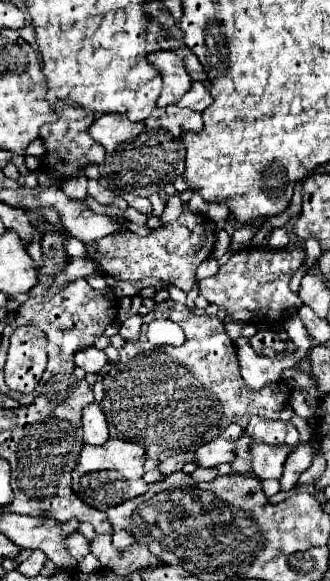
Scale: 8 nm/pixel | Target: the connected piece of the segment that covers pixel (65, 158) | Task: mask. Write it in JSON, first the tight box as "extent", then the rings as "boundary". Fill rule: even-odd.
{"extent":[40,101,104,177],"boundary":[[[56,101],[54,111],[58,113],[58,121],[44,125],[40,129],[40,137],[46,143],[44,163],[48,167],[48,173],[52,173],[54,177],[72,177],[86,165],[92,165],[92,163],[102,165],[104,163],[104,147],[100,143],[96,143],[92,137],[88,137],[88,133],[82,133],[82,131],[88,131],[88,127],[92,125],[96,115],[92,111],[86,111],[86,109],[76,109],[76,113],[70,113],[74,107],[64,107],[64,105],[66,103]]]}

